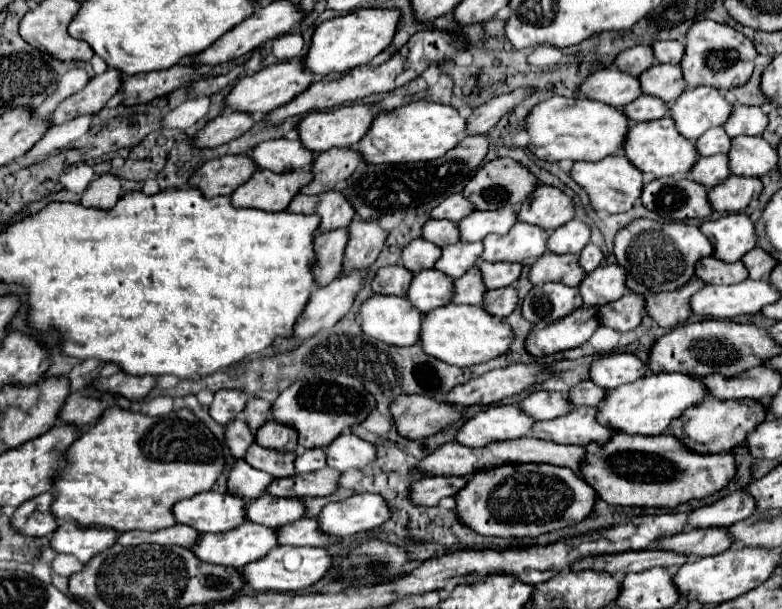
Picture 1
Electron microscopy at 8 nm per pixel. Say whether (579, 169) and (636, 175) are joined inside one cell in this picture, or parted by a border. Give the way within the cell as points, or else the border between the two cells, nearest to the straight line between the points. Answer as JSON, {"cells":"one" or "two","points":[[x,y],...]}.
{"cells":"one","points":[[624,169]]}

